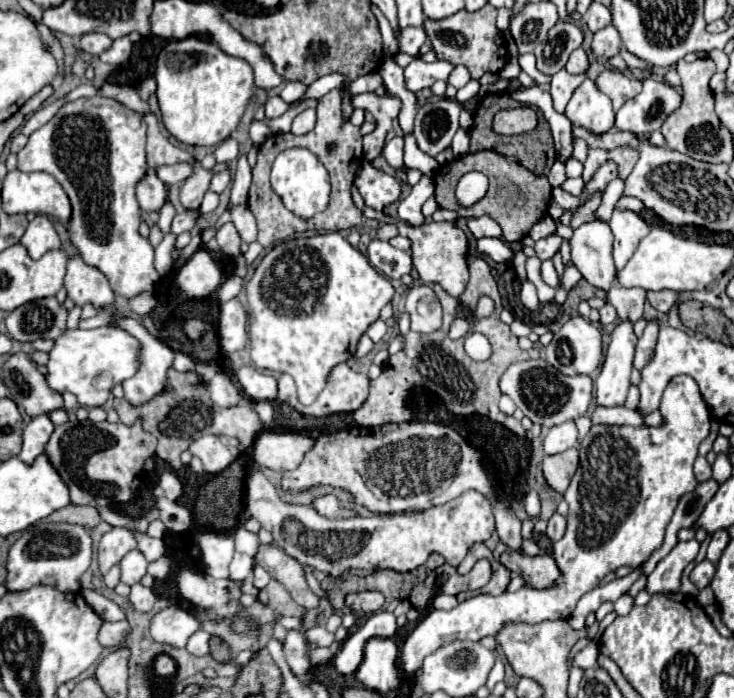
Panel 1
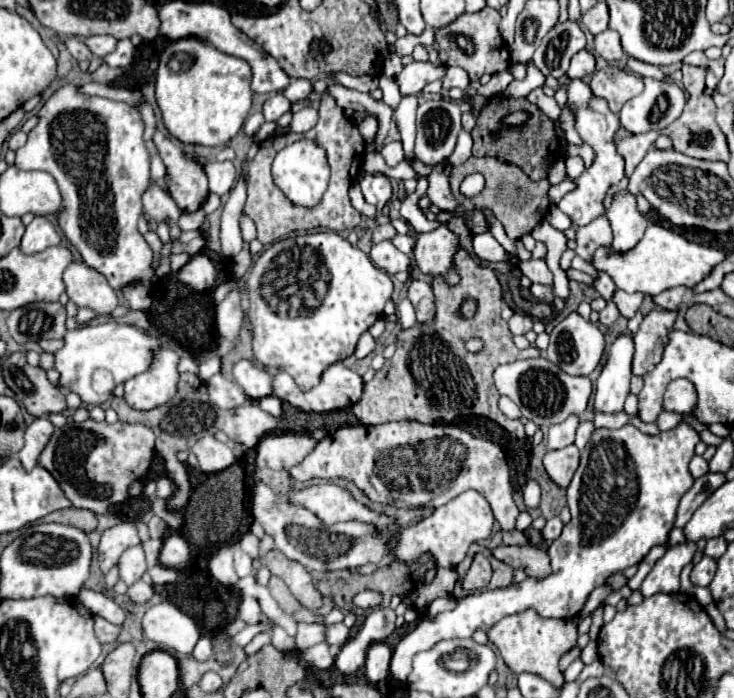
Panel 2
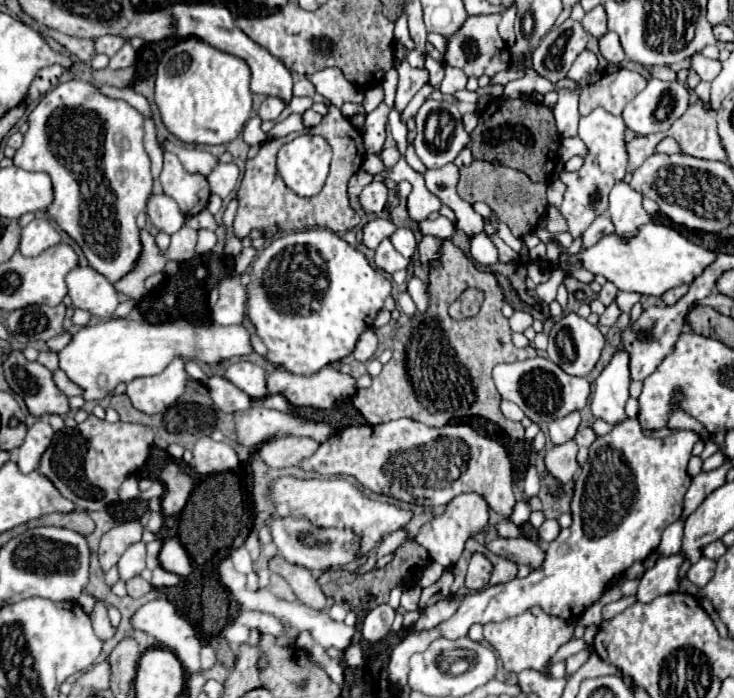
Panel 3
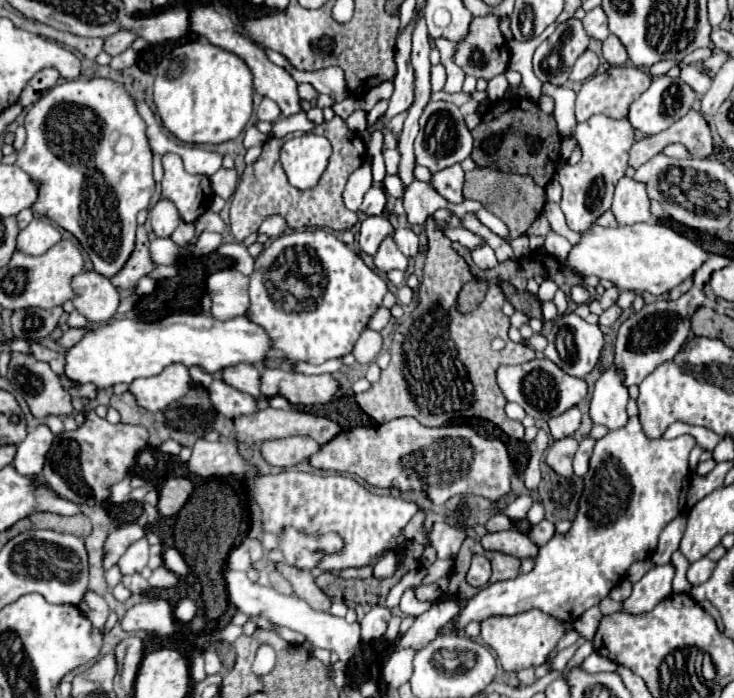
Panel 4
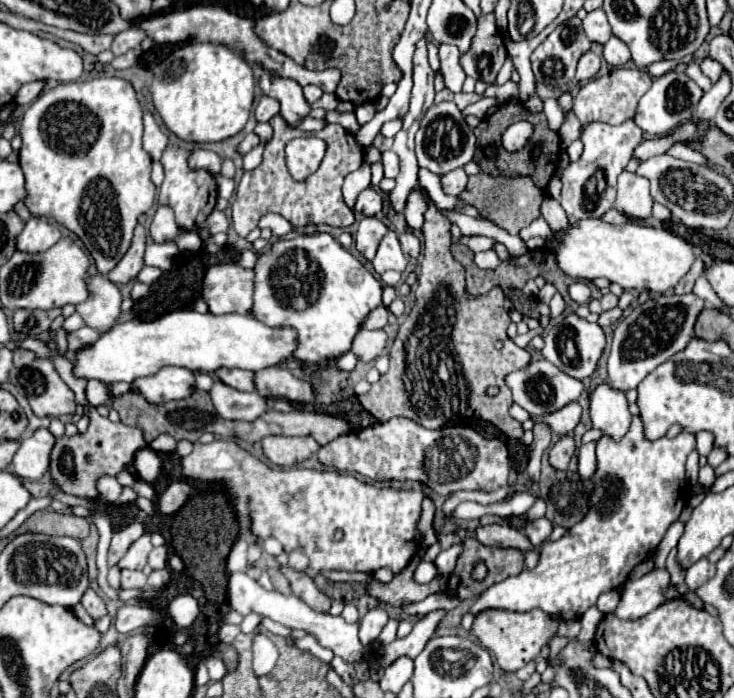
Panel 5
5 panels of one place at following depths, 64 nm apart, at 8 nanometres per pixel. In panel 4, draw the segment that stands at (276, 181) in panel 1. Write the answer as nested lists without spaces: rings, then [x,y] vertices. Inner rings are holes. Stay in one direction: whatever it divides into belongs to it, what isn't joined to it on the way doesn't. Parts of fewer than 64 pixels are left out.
[[[304,134],[304,136],[284,142],[284,146],[280,150],[280,164],[292,186],[296,186],[298,190],[312,190],[312,188],[316,188],[316,182],[320,182],[320,174],[324,174],[330,154],[332,154],[332,146],[330,146],[328,138],[316,136],[316,134]]]

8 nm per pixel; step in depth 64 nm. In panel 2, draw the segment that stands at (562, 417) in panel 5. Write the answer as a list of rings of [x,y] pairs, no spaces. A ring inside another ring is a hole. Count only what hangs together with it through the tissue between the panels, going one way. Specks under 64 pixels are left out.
[[[570,416],[564,422],[550,426],[548,438],[546,438],[546,448],[548,450],[560,450],[564,446],[574,444],[576,426],[578,426],[578,416]]]

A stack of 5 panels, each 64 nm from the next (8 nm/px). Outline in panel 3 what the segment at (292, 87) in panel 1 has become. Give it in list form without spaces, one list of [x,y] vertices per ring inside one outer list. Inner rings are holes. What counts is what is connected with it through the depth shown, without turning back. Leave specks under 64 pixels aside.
[[[296,76],[294,78],[294,90],[292,92],[294,92],[294,96],[310,96],[310,98],[316,94],[312,82],[308,82],[306,76]]]

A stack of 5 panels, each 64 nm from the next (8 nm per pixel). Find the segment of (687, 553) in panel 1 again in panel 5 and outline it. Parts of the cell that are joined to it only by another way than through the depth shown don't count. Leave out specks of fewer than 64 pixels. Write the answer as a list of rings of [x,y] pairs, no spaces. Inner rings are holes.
[[[652,570],[634,582],[626,582],[616,616],[624,620],[638,620],[666,602],[664,594],[670,584],[668,570]]]

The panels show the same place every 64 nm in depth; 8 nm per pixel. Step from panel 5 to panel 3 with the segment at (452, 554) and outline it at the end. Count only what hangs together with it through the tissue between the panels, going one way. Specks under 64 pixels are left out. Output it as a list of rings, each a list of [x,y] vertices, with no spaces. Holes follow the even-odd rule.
[[[430,562],[430,564],[424,568],[424,572],[422,572],[422,576],[420,576],[418,584],[420,584],[422,588],[426,588],[426,586],[432,586],[432,584],[434,584],[434,582],[440,578],[442,570],[444,570],[444,566],[440,566],[438,562]]]

